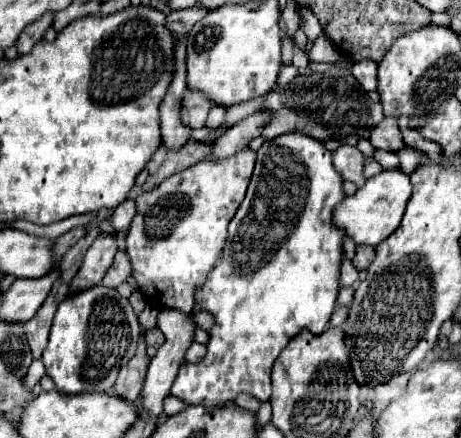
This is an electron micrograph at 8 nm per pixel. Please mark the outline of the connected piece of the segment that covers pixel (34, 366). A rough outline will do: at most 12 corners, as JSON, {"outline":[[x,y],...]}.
{"outline":[[33,360],[25,376],[27,388],[33,388],[43,376],[45,366]]}

